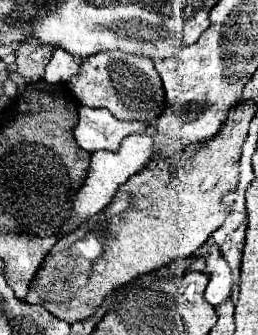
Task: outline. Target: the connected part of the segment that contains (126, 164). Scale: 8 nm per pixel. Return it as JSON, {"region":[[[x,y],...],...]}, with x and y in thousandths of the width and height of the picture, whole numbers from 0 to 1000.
{"region":[[[581,376],[558,400],[512,400],[496,406],[465,448],[457,454],[419,454],[419,448],[388,448],[388,454],[364,454],[357,460],[357,478],[349,478],[349,507],[341,507],[341,525],[318,549],[318,561],[302,567],[302,585],[287,597],[287,621],[271,627],[271,645],[240,663],[240,699],[264,699],[279,687],[295,687],[318,663],[333,663],[349,645],[380,639],[395,621],[411,621],[434,597],[434,585],[450,579],[457,555],[473,555],[512,519],[543,513],[574,478],[589,472],[589,406],[605,394],[605,376]]]}

